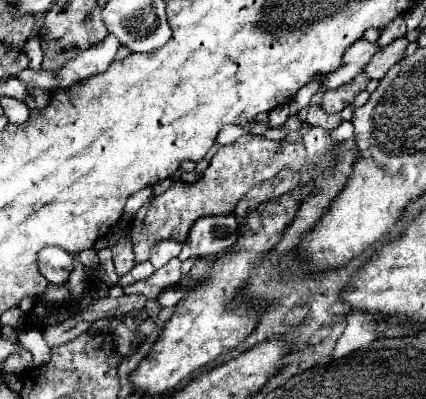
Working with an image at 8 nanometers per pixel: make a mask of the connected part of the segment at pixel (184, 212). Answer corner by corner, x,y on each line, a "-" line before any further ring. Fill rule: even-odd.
244,134
234,144
224,146
218,150
218,154
212,158
210,166
202,172
202,180
190,186
184,186
184,180
178,178
174,184
154,200
146,208
140,208
140,212
134,218
132,224
132,242
134,242
134,254
136,262
148,260
148,250
154,242
164,238
176,238
184,240
190,224
194,224
198,218
208,214
228,214
236,208
238,200
256,184
274,178
282,168
290,166
292,170
300,170
306,166
306,150
302,142
274,142
266,140
254,134

